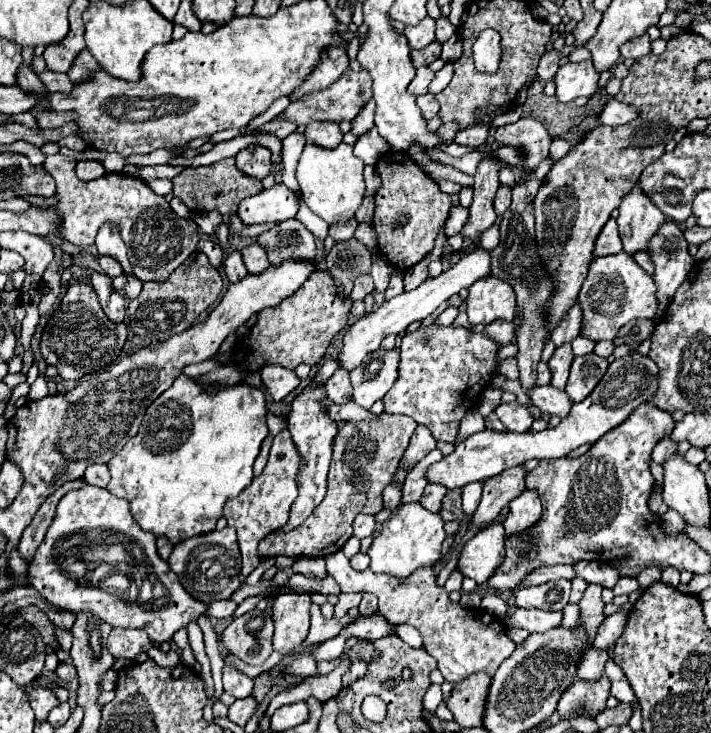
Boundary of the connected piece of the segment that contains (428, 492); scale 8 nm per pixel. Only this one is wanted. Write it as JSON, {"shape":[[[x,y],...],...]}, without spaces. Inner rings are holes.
{"shape":[[[429,483],[429,485],[425,487],[423,497],[421,497],[421,505],[423,505],[425,509],[433,511],[433,513],[439,513],[441,501],[443,501],[445,493],[447,493],[445,487],[441,487],[441,485],[431,485],[431,483]]]}

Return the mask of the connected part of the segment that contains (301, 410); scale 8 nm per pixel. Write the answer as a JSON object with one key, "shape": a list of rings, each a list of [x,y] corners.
{"shape":[[[323,385],[315,387],[311,391],[303,391],[291,405],[291,413],[287,417],[289,423],[289,433],[291,439],[295,443],[295,449],[301,457],[301,467],[297,473],[297,485],[299,485],[299,497],[293,501],[291,505],[291,515],[285,527],[281,527],[277,533],[283,531],[291,531],[295,529],[305,517],[311,515],[311,511],[323,501],[325,497],[325,487],[327,487],[327,471],[329,471],[329,463],[331,463],[331,443],[333,443],[333,435],[337,433],[337,423],[323,411],[323,403],[321,399],[325,399],[325,391]]]}

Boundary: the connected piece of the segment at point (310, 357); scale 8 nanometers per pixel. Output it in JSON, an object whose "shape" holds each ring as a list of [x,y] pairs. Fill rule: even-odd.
{"shape":[[[313,271],[295,295],[285,299],[279,307],[261,311],[257,323],[237,339],[233,347],[235,365],[245,373],[259,371],[263,365],[281,365],[287,369],[295,369],[301,363],[317,365],[331,339],[347,325],[351,303],[351,299],[341,297],[335,279],[327,271]]]}

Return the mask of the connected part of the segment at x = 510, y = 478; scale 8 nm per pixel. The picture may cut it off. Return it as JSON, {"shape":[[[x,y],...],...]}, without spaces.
{"shape":[[[519,465],[503,471],[493,479],[487,479],[483,483],[481,503],[473,515],[473,525],[481,525],[497,519],[501,509],[525,491],[525,475],[527,471]]]}

